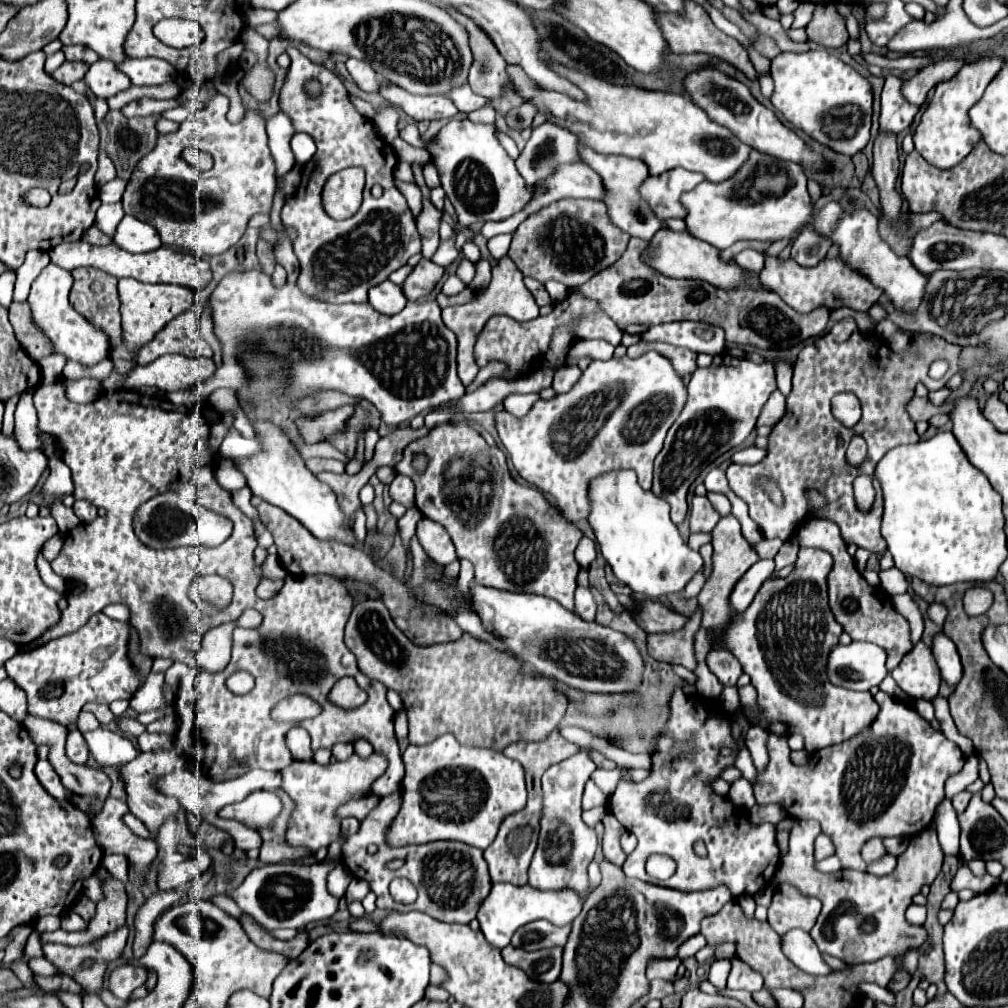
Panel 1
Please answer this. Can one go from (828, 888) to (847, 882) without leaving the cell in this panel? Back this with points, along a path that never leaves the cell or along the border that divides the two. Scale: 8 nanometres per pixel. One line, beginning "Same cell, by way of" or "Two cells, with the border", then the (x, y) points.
Same cell, by way of (837, 886)

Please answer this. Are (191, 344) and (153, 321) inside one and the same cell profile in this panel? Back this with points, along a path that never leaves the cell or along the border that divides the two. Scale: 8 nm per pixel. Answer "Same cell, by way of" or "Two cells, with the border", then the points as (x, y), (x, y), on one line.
Two cells, with the border (137, 363), (136, 352), (145, 343), (151, 341), (156, 332), (164, 329), (169, 321), (178, 317), (181, 313), (195, 309)

